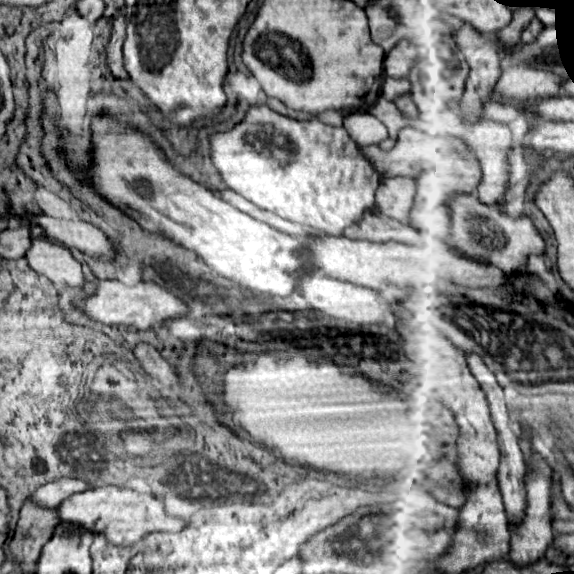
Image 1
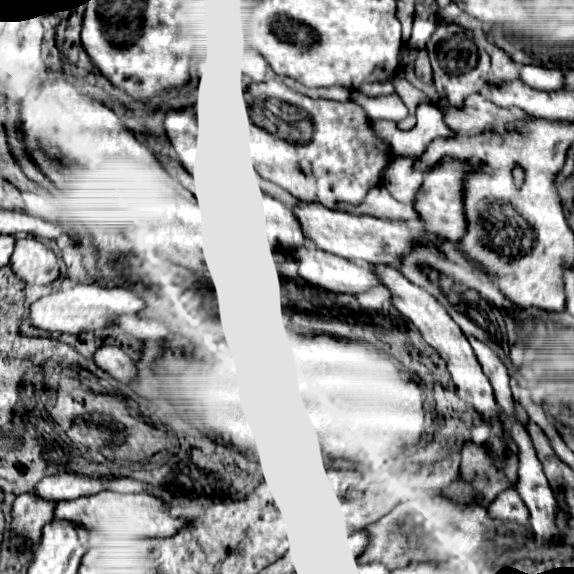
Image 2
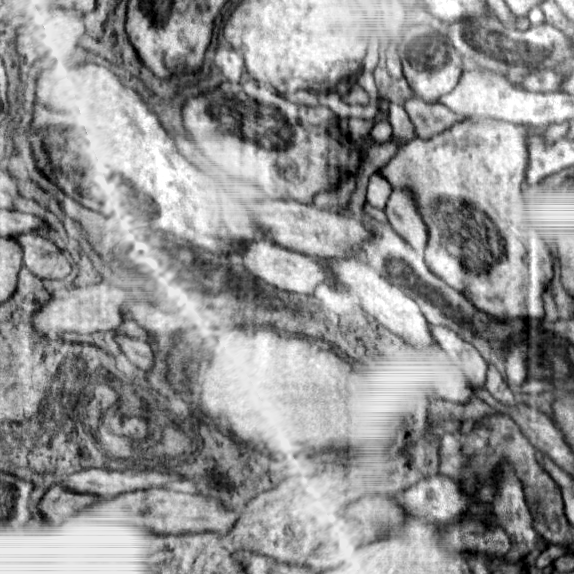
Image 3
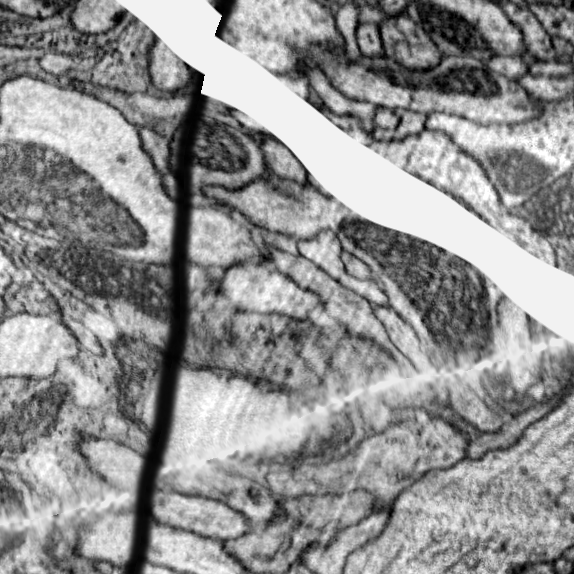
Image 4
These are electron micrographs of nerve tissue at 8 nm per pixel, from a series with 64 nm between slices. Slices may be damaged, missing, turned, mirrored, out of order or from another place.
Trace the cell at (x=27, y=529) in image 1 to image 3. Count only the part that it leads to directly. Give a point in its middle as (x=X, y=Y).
(x=60, y=503)

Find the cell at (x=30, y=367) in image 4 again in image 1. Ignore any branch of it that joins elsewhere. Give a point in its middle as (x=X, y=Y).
(x=145, y=305)

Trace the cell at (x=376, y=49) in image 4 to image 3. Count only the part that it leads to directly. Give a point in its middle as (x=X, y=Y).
(x=394, y=65)

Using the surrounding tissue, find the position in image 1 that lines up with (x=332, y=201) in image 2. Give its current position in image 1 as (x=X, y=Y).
(x=322, y=223)

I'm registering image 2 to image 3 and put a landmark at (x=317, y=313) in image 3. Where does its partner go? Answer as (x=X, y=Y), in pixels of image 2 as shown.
(x=344, y=311)

